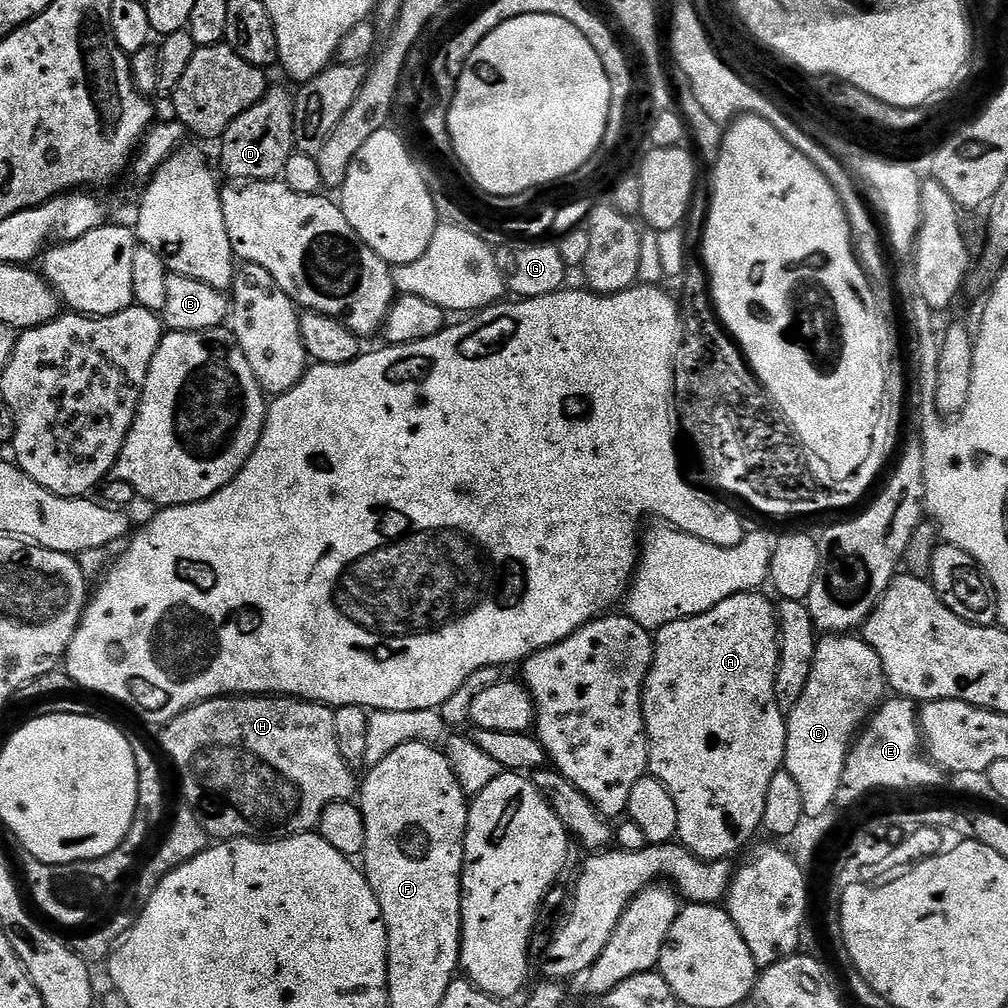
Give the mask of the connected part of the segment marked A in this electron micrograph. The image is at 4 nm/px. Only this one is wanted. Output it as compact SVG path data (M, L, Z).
M759 591L743 592L726 598L726 602L718 602L710 610L697 616L691 616L678 622L670 622L655 633L652 650L652 665L646 674L644 683L644 725L648 728L648 772L666 790L670 790L670 798L674 798L674 806L678 806L679 843L689 848L700 860L722 860L744 848L748 839L757 831L761 831L766 814L766 790L774 778L784 768L786 754L787 719L786 713L778 706L778 698L774 698L774 678L780 661L780 625L776 619L777 605L771 604Z

